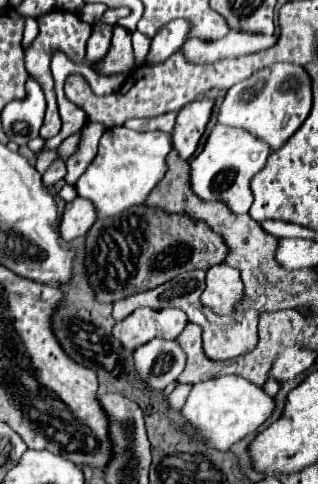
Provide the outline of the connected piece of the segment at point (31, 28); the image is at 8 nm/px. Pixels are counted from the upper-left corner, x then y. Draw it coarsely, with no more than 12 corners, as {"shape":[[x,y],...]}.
{"shape":[[26,16],[24,42],[26,48],[38,34],[38,22]]}

